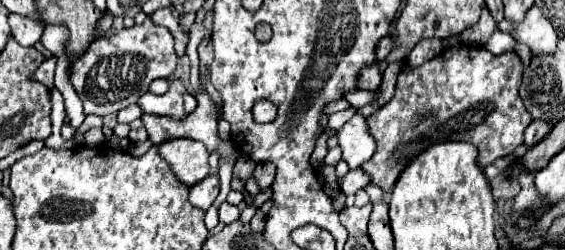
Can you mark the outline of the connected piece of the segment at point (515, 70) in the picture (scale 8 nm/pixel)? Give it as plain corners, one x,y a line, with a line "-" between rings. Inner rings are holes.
467,44
459,48
445,48
445,52
441,52
433,60
427,60
423,66
417,68
403,66
397,78
395,96
389,100
389,104
385,104
381,110
377,110
367,118
367,128
375,138
377,148
373,158
365,162
361,170
365,170
369,178
373,178
375,186
379,186
385,194
391,194
397,178
401,176
401,170
409,166
409,160
413,160
417,154
421,154
425,148
437,142
457,140
475,144
479,150
477,166
481,168
493,164
497,158
513,154
523,144
523,132
533,120
529,118
529,112
525,110
525,104
521,102
519,96
521,74
523,62
515,52
493,56
483,46
467,46

